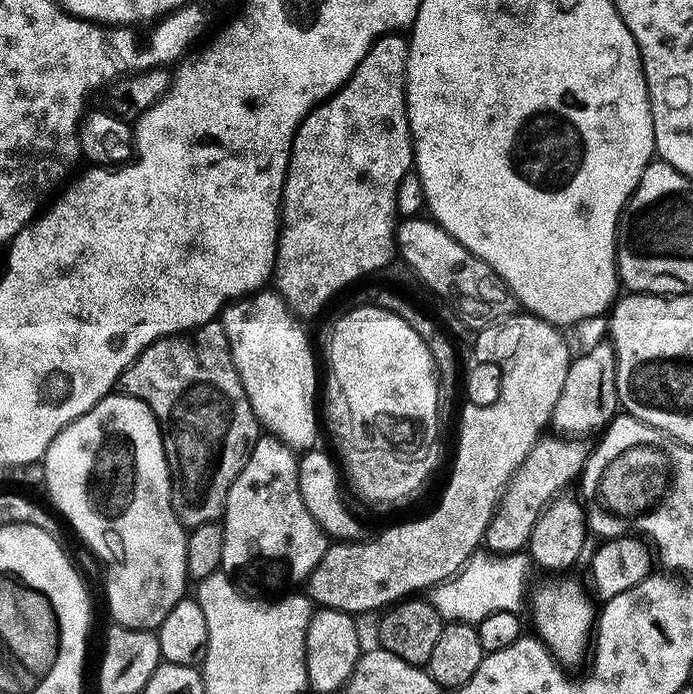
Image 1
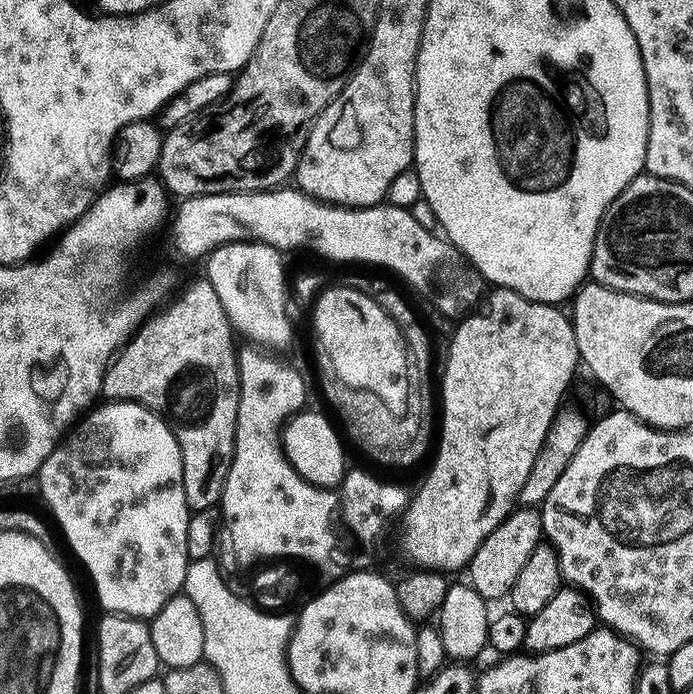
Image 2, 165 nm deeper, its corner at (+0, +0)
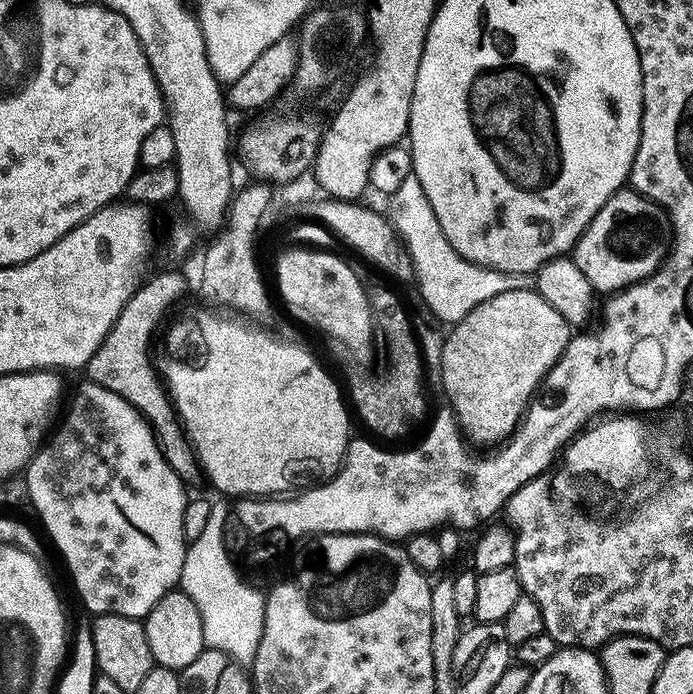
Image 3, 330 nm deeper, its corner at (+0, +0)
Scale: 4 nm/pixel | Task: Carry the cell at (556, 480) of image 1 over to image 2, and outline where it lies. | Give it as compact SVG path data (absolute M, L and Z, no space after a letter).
M521 507L509 516L496 533L474 554L471 564L468 565L467 575L472 575L470 585L487 602L494 602L503 598L511 597L512 588L518 582L522 570L526 570L526 562L534 558L534 550L538 550L544 534L544 517L535 507Z

